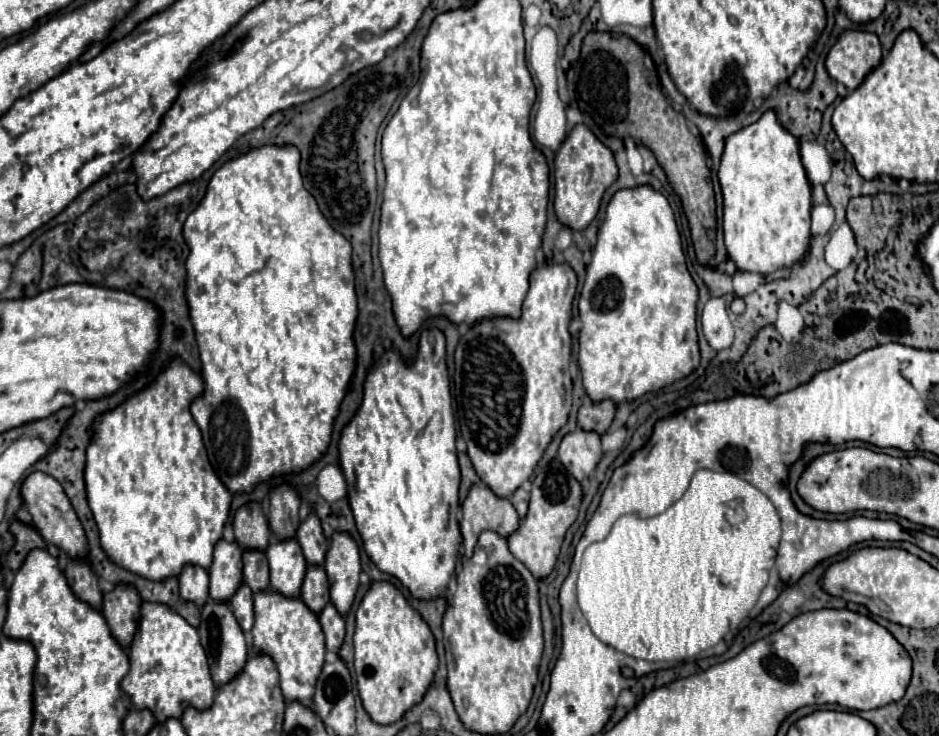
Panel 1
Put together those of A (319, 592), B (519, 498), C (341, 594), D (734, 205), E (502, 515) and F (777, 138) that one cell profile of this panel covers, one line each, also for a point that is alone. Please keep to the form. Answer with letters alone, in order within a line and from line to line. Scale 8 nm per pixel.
A
B
C
D F
E

